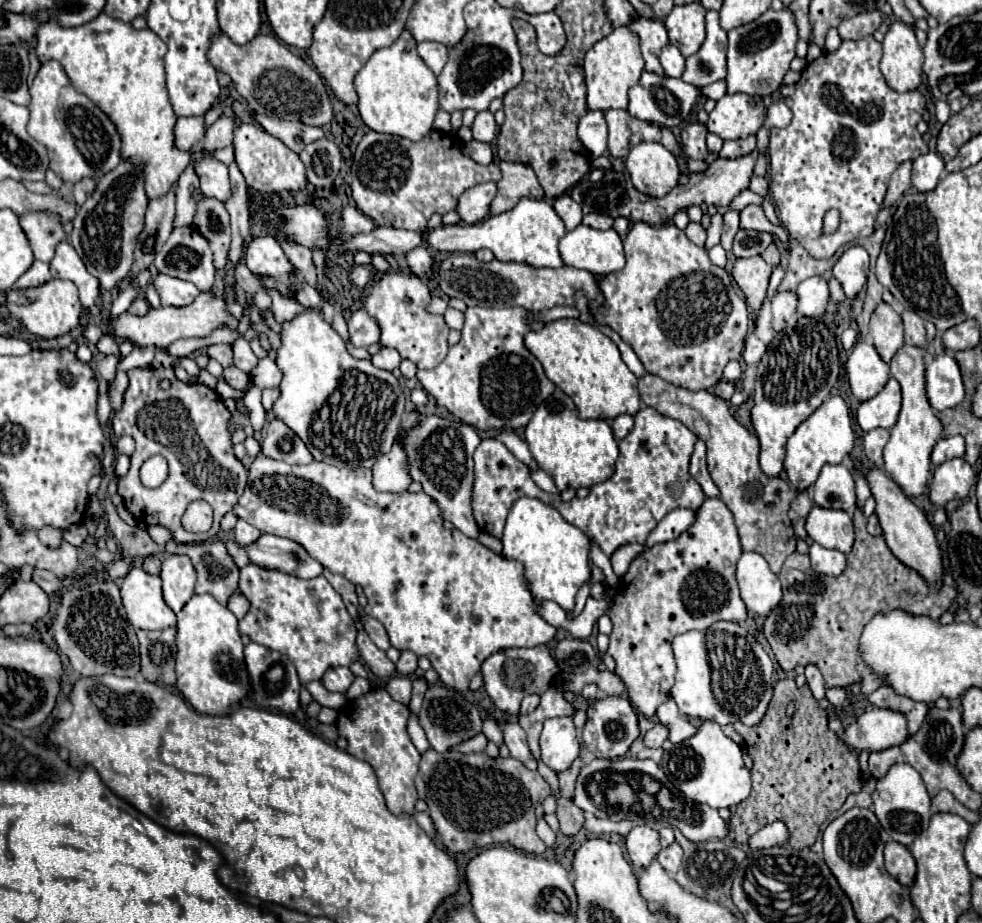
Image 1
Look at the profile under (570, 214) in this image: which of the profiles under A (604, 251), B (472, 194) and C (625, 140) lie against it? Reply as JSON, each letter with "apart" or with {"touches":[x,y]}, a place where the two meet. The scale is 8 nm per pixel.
{"A":{"touches":[574,228]},"B":"apart","C":"apart"}

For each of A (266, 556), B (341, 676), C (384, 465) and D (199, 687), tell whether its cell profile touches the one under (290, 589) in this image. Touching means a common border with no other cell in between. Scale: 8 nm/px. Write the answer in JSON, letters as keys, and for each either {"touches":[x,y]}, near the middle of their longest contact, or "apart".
{"A":{"touches":[285,572]},"B":{"touches":[331,667]},"C":"apart","D":{"touches":[237,628]}}

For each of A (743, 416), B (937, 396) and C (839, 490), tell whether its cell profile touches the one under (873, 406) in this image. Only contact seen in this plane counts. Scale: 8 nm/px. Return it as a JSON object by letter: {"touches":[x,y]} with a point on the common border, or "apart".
{"A":"apart","B":"apart","C":"apart"}

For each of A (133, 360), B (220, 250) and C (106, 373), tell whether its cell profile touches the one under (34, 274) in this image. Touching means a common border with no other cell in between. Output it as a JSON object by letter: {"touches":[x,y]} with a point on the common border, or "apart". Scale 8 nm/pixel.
{"A":"apart","B":"apart","C":"apart"}

